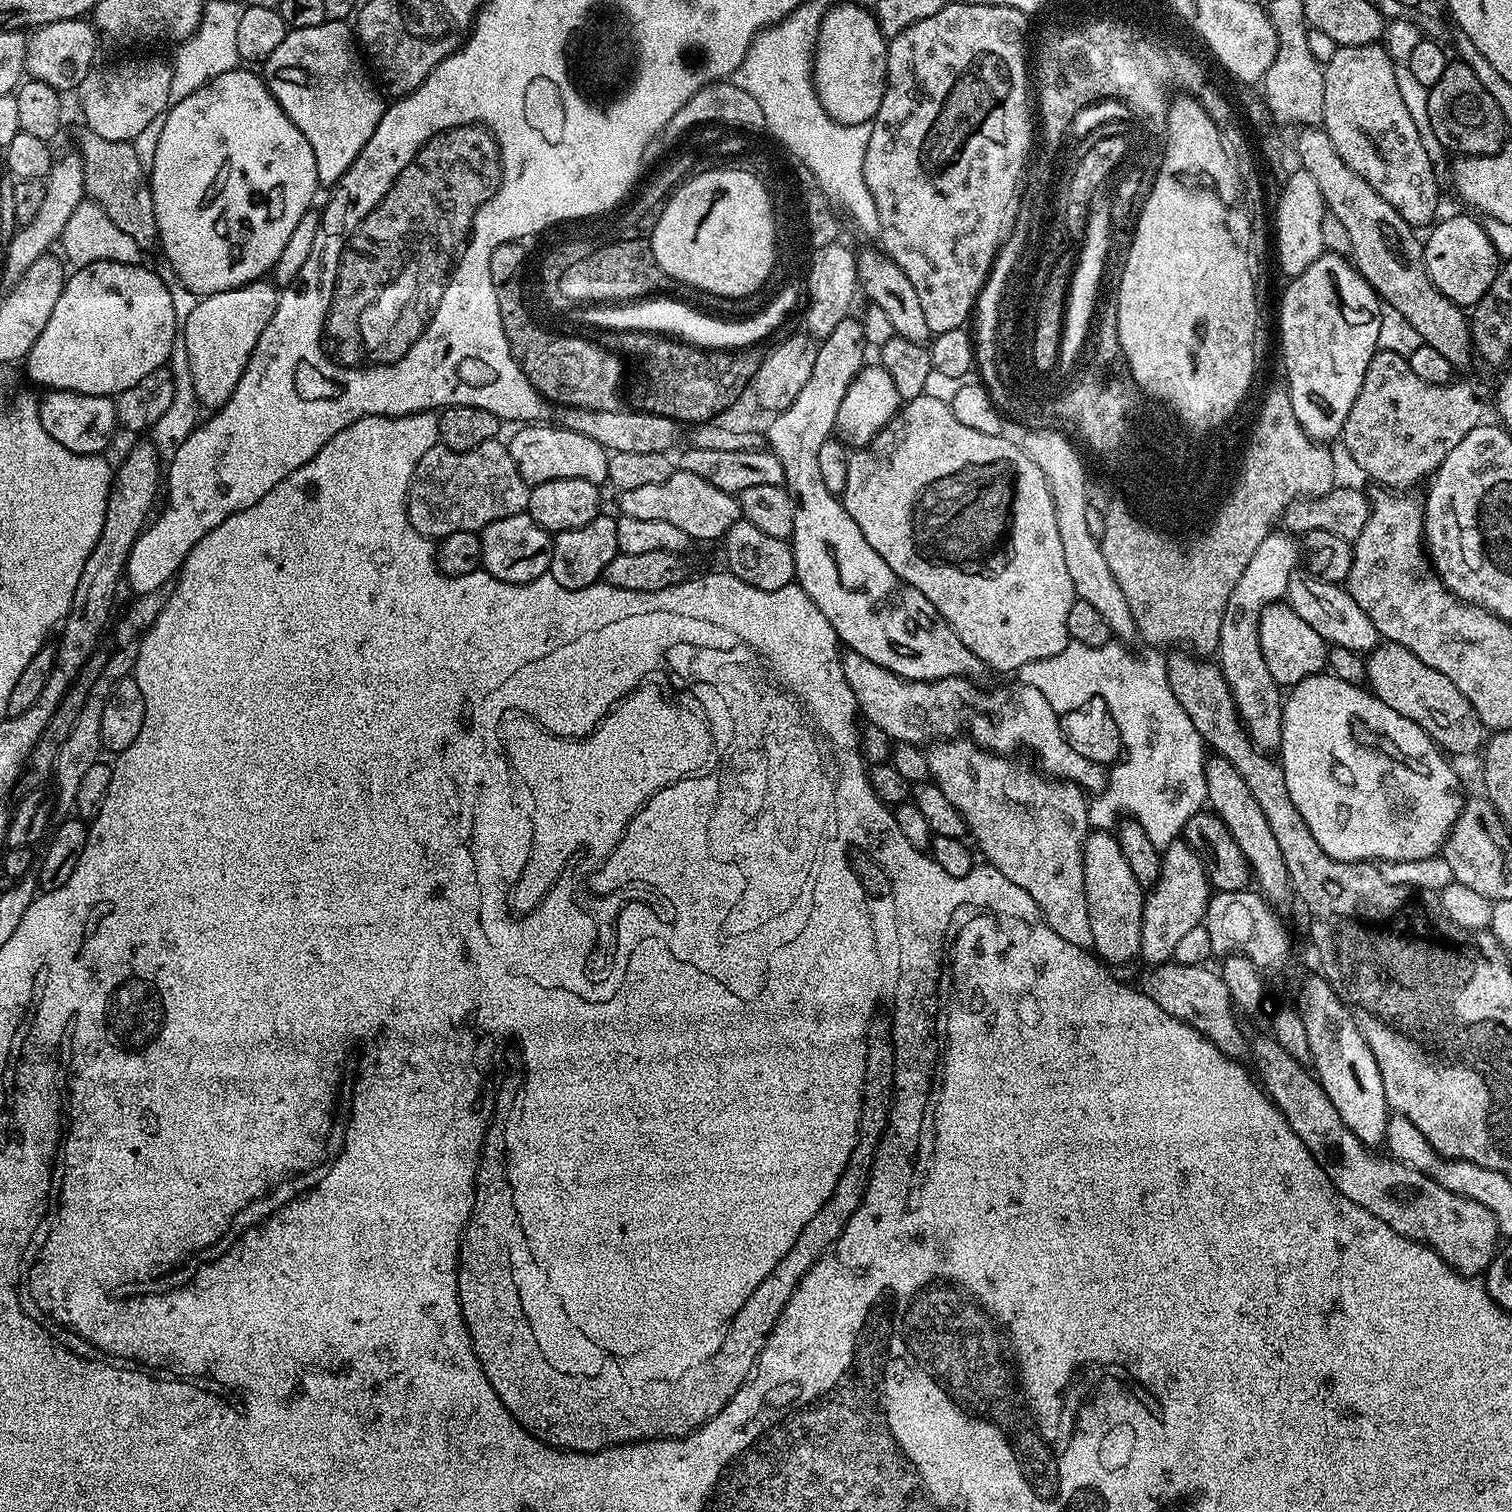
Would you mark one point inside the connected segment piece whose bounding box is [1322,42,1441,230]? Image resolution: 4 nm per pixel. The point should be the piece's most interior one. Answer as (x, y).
(1364, 115)

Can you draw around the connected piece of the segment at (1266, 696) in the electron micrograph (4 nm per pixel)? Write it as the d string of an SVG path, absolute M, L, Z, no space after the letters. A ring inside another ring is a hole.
M1273 530L1266 538L1262 538L1246 570L1242 570L1238 586L1234 586L1230 593L1230 602L1226 602L1226 610L1222 614L1222 630L1218 630L1216 652L1220 669L1230 686L1230 694L1234 698L1240 721L1244 723L1248 737L1261 750L1279 749L1284 700L1281 685L1276 684L1274 678L1270 678L1266 658L1262 658L1262 646L1258 642L1258 622L1262 610L1268 604L1275 604L1287 597L1288 583L1292 573L1298 568L1298 544L1291 539L1295 540L1280 530Z

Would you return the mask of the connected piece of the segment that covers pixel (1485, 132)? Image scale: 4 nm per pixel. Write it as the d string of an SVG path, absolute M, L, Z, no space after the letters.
M1450 62L1446 66L1442 78L1438 78L1438 82L1434 82L1434 86L1428 89L1428 94L1430 126L1434 128L1442 147L1449 153L1456 156L1493 156L1504 145L1506 125L1502 110L1498 110L1498 102L1494 102L1494 98L1490 98L1486 86L1482 86L1482 82L1478 82L1478 74L1474 74L1470 65Z

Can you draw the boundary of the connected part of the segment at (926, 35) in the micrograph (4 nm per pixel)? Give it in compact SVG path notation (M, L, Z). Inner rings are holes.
M948 2L942 10L938 10L938 14L930 14L930 18L922 18L922 22L914 22L914 26L888 40L888 88L884 92L882 106L878 106L875 120L871 121L872 133L864 159L864 181L878 206L879 247L888 259L903 270L906 278L910 278L910 286L918 290L918 302L922 302L922 311L926 313L926 326L930 326L933 334L963 328L969 323L992 264L1011 234L1016 219L1014 214L1009 213L1009 207L1014 196L1016 173L1020 171L1025 144L1028 144L1028 111L1024 108L1024 97L1030 92L1030 64L1024 61L1024 35L1028 32L1028 20L1025 13L1010 6Z

